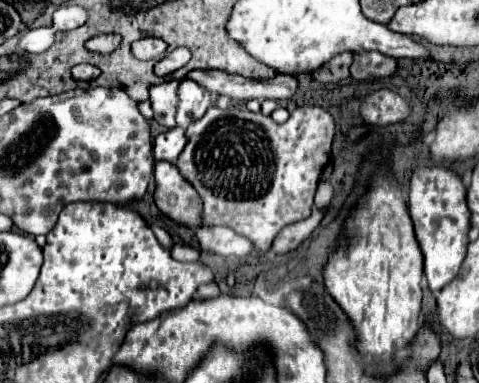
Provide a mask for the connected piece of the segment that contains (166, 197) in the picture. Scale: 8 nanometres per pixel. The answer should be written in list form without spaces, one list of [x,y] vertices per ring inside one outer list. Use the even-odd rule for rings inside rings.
[[[155,162],[155,204],[183,226],[201,226],[201,198],[171,162]]]

